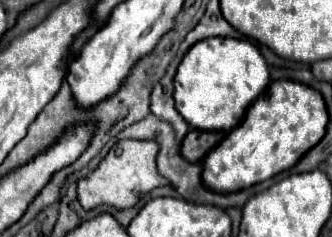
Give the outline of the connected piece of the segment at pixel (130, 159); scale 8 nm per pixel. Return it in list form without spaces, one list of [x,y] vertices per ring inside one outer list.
[[[119,140],[117,144],[113,144],[109,154],[97,166],[97,170],[77,182],[81,206],[85,210],[93,210],[97,206],[107,204],[117,210],[125,210],[125,208],[135,206],[135,202],[139,200],[139,196],[137,196],[139,184],[151,184],[151,188],[155,188],[157,184],[167,186],[169,182],[165,180],[165,176],[161,176],[157,172],[157,166],[155,166],[157,152],[159,152],[159,148],[157,148],[155,140],[141,140],[141,142],[139,140]]]

